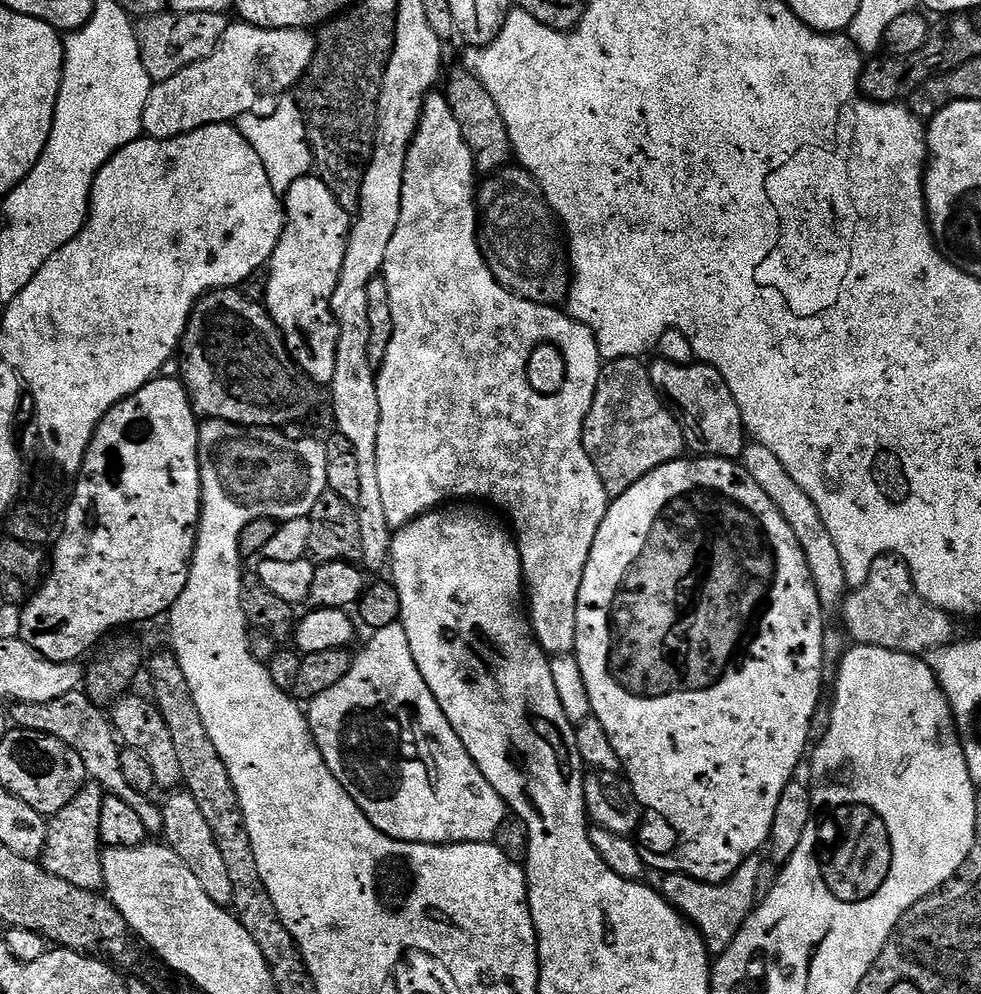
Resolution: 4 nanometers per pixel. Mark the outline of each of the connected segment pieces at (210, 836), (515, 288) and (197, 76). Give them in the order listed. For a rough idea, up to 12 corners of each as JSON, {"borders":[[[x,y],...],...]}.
{"borders":[[[187,790],[162,804],[163,839],[215,904],[231,905],[214,830]],[[505,166],[476,193],[496,281],[567,301],[566,240],[538,182]],[[229,23],[214,54],[153,83],[143,135],[239,121],[295,89],[303,28]]]}

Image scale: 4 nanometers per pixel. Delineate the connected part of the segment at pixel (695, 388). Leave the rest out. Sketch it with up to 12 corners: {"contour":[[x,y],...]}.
{"contour":[[653,359],[654,390],[704,458],[739,461],[746,433],[726,378]]}

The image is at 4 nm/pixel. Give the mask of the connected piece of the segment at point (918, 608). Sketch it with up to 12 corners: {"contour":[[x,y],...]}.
{"contour":[[907,559],[871,563],[840,618],[853,643],[919,656],[953,617],[922,598]]}

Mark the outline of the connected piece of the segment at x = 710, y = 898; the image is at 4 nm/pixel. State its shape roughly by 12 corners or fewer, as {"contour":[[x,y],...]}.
{"contour":[[759,855],[720,884],[670,872],[658,891],[721,956],[758,903]]}

